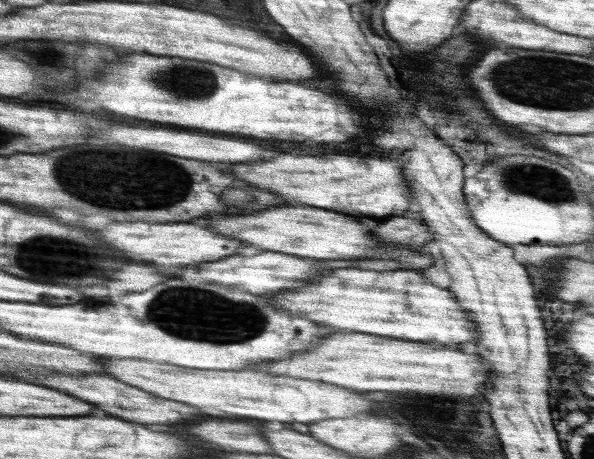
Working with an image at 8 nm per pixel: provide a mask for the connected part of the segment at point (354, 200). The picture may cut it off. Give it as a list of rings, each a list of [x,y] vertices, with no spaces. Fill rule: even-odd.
[[[281,154],[277,158],[271,158],[269,162],[249,162],[249,164],[229,164],[229,172],[235,176],[257,184],[261,188],[273,190],[275,194],[283,196],[289,204],[307,204],[317,208],[329,208],[345,214],[369,214],[369,216],[395,216],[395,208],[399,206],[399,214],[407,210],[411,200],[411,190],[405,184],[405,176],[401,172],[401,166],[397,160],[387,156],[369,156],[367,158],[355,158],[345,154],[325,154],[325,156],[293,156],[293,154]]]

